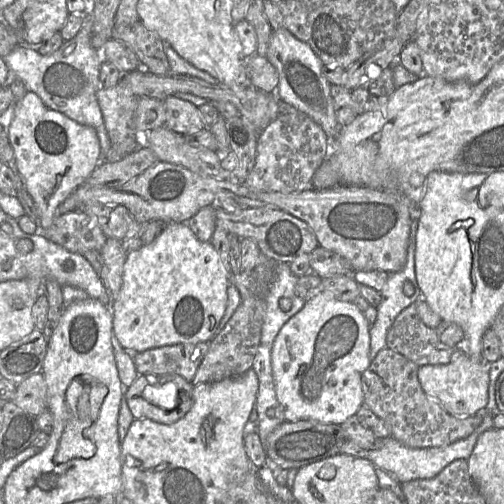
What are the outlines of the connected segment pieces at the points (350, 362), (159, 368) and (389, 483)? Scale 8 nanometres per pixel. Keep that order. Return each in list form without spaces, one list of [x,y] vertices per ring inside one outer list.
[[[322,291],[314,292],[301,310],[280,329],[271,350],[272,375],[277,400],[286,422],[314,420],[342,425],[354,419],[363,405],[361,376],[370,365],[370,324],[353,302],[343,302]]]
[[[209,342],[176,344],[138,352],[133,362],[138,375],[177,374],[191,382],[209,347]]]
[[[485,411],[482,423],[465,439],[458,440],[447,446],[412,448],[395,440],[392,437],[379,439],[375,449],[368,450],[366,459],[376,467],[376,476],[379,487],[391,490],[400,499],[404,499],[401,484],[415,479],[431,479],[437,476],[447,465],[455,460],[468,460],[477,442],[478,437],[493,428],[493,414]]]

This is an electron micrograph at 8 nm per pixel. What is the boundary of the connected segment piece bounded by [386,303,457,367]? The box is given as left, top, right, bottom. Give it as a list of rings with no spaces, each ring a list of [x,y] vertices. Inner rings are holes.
[[[412,303],[396,317],[388,330],[386,347],[414,362],[418,367],[448,364],[457,349],[442,343],[436,329],[421,321],[416,303]]]

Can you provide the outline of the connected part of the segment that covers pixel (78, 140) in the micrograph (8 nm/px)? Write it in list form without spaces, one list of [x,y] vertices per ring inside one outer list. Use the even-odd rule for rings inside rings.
[[[27,91],[24,97],[12,106],[7,134],[13,149],[15,169],[35,204],[41,227],[48,228],[57,215],[58,206],[76,188],[83,185],[100,164],[101,147],[97,132],[91,126],[82,125],[63,113],[46,107],[34,92]]]

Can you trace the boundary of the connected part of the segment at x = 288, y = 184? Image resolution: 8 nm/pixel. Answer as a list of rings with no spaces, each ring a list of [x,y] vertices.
[[[283,103],[283,112],[258,135],[255,164],[243,185],[254,191],[293,193],[311,186],[312,177],[330,153],[330,140],[308,115]]]

